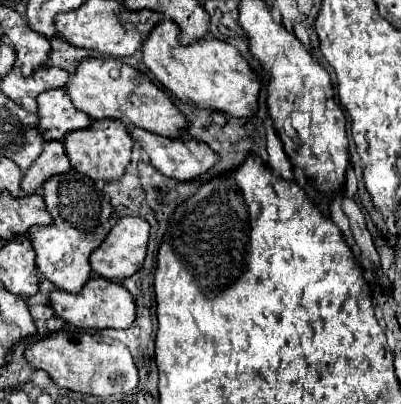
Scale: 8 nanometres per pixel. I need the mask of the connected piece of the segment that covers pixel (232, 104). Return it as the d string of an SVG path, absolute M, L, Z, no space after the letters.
M163 19L151 29L141 47L143 63L161 87L189 105L223 111L231 117L251 117L257 111L257 95L261 85L259 77L249 69L239 51L217 39L203 39L183 47L177 41L177 35L179 27L173 21Z

